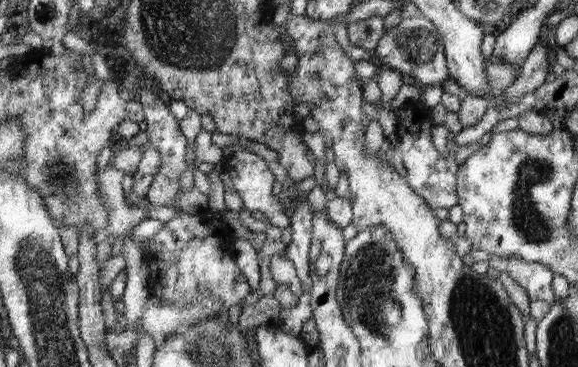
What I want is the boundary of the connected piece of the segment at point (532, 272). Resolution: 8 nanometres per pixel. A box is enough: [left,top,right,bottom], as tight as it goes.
[488,254,557,306]

